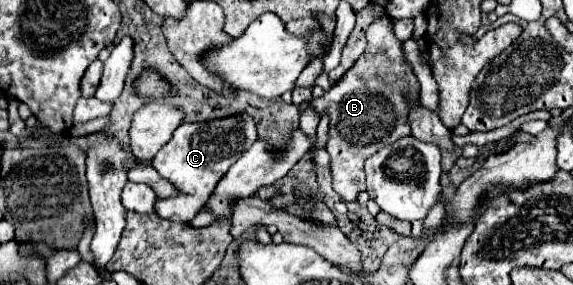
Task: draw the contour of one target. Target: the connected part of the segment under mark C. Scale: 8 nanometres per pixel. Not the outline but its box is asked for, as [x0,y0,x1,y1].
[152,113,256,222]

